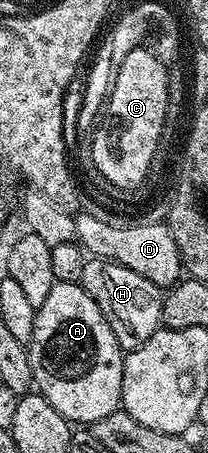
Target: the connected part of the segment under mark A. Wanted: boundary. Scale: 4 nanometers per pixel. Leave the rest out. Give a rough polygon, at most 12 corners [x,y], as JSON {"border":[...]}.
{"border":[[77,282],[28,343],[37,393],[71,424],[122,400],[124,346]]}

